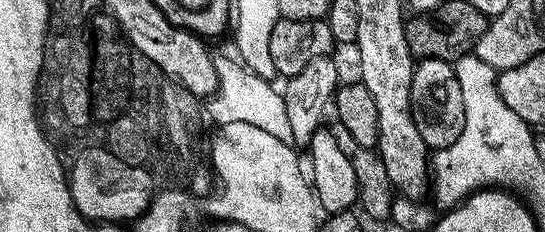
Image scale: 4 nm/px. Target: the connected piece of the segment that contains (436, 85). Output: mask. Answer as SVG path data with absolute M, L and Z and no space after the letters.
M425 56L422 62L416 63L417 71L412 71L411 79L413 87L411 88L411 104L413 105L413 119L415 128L419 128L419 136L423 136L426 146L430 151L446 150L463 132L465 123L465 113L463 112L463 92L459 88L457 72L452 61L446 60L441 56Z

